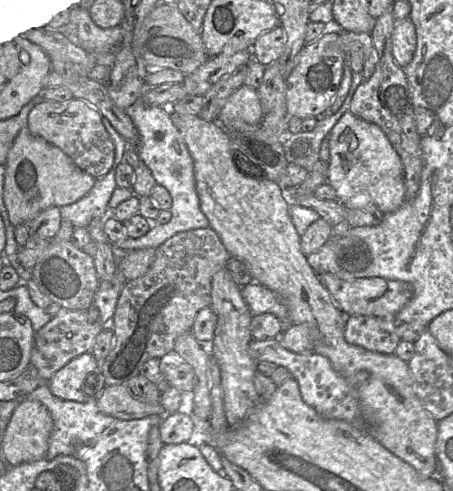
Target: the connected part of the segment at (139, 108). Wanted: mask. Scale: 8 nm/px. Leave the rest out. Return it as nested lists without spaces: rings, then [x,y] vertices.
[[[141,99],[125,109],[139,133],[136,145],[140,160],[150,169],[157,184],[164,186],[172,198],[171,219],[166,224],[153,223],[150,231],[139,238],[126,238],[114,242],[115,248],[121,252],[129,252],[146,248],[157,249],[166,240],[177,233],[207,228],[209,221],[200,209],[196,191],[194,164],[189,149],[180,131],[174,125],[169,107],[148,106]]]

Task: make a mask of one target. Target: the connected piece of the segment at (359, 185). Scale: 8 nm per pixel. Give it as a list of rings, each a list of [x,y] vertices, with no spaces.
[[[348,110],[334,125],[328,137],[330,157],[326,183],[335,189],[339,202],[351,207],[375,204],[384,214],[394,212],[405,203],[401,158],[378,125]]]

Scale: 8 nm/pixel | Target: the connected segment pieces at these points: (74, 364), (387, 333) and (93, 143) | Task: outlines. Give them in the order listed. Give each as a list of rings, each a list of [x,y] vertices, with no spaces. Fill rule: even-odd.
[[[85,352],[79,356],[77,356],[76,358],[72,359],[71,361],[69,361],[64,367],[62,367],[61,369],[59,369],[53,376],[52,378],[48,381],[48,382],[43,382],[43,383],[48,383],[48,386],[51,390],[51,392],[58,398],[60,399],[65,399],[65,400],[71,400],[71,401],[76,401],[76,402],[93,402],[93,401],[97,401],[98,398],[100,397],[100,395],[102,394],[103,390],[105,389],[105,387],[107,386],[105,383],[105,378],[104,375],[102,373],[101,370],[101,360],[99,360],[93,352]]]
[[[350,315],[346,317],[345,340],[352,345],[382,354],[393,354],[401,339],[396,333],[396,319]]]
[[[41,97],[28,113],[30,129],[62,150],[81,170],[96,179],[105,176],[112,168],[115,146],[102,122],[101,113],[83,99],[72,97],[59,101]]]

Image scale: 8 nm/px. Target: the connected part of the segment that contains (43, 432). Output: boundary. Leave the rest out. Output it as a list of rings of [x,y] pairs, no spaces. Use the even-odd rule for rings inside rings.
[[[21,399],[1,433],[1,457],[9,466],[44,458],[48,450],[53,425],[52,416],[42,403],[32,399]]]

